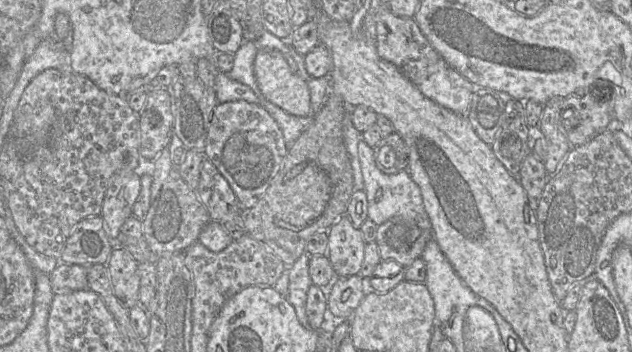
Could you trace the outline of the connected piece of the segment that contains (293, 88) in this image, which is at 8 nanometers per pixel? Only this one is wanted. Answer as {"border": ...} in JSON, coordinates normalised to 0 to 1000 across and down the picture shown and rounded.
{"border":[[[408,145],[402,210],[416,273],[451,318],[483,332],[491,318],[486,233],[465,210],[441,145]]]}

